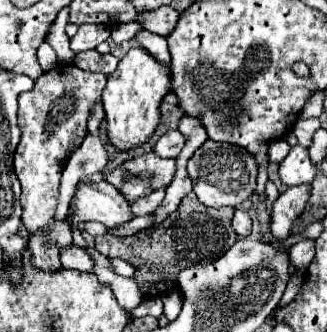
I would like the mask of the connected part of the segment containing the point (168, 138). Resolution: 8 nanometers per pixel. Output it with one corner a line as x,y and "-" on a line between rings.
169,130
163,136
159,136
159,140
153,146
153,152
159,154
161,158
177,158
183,144
185,144
183,134
179,130

